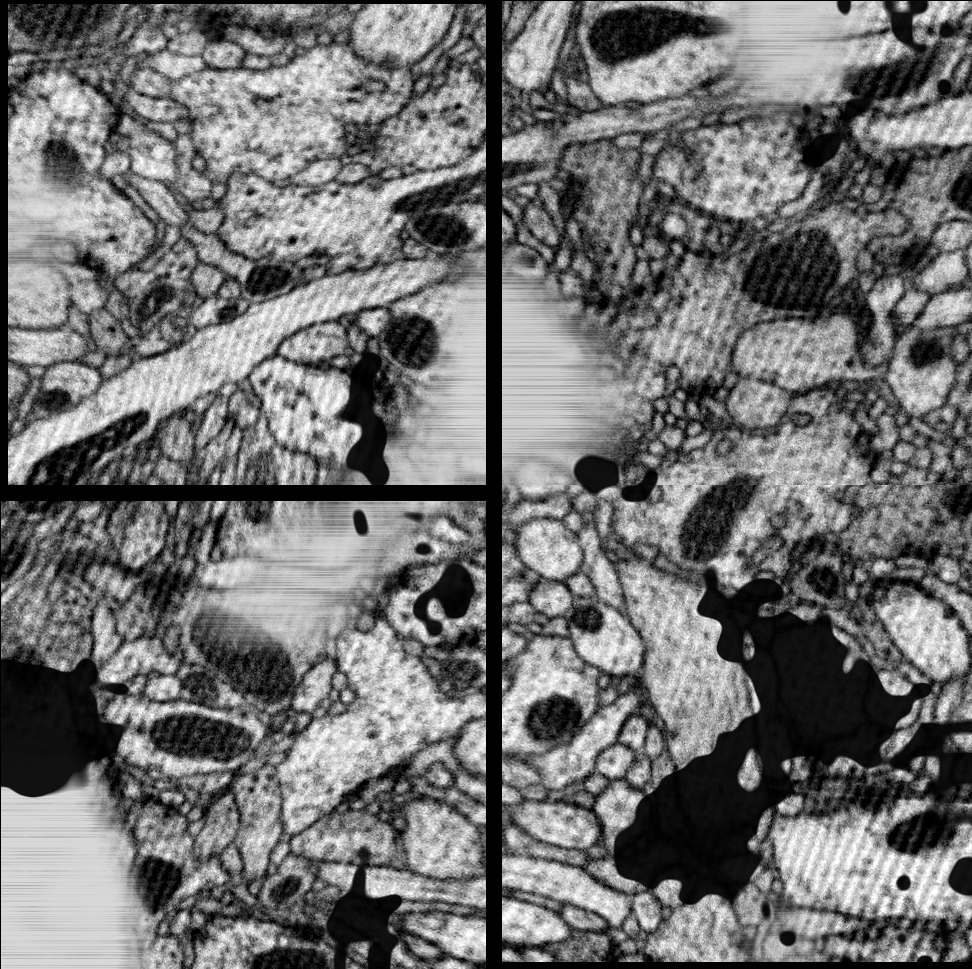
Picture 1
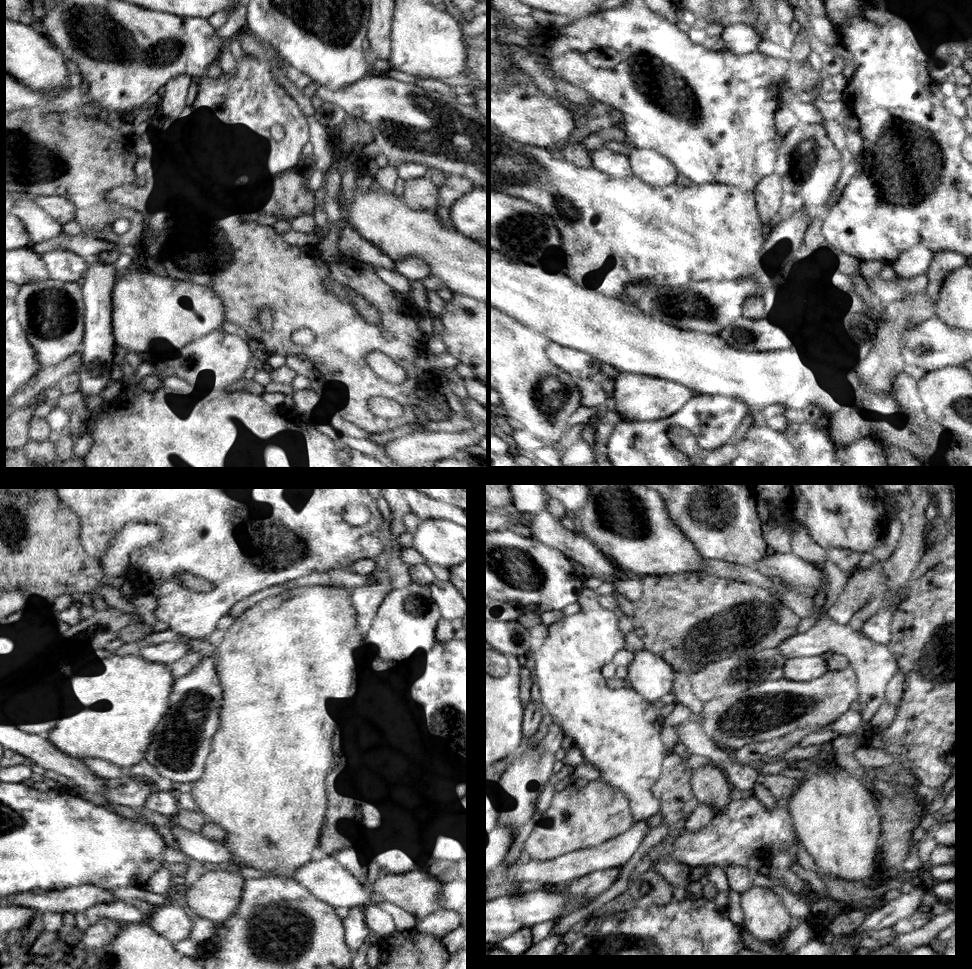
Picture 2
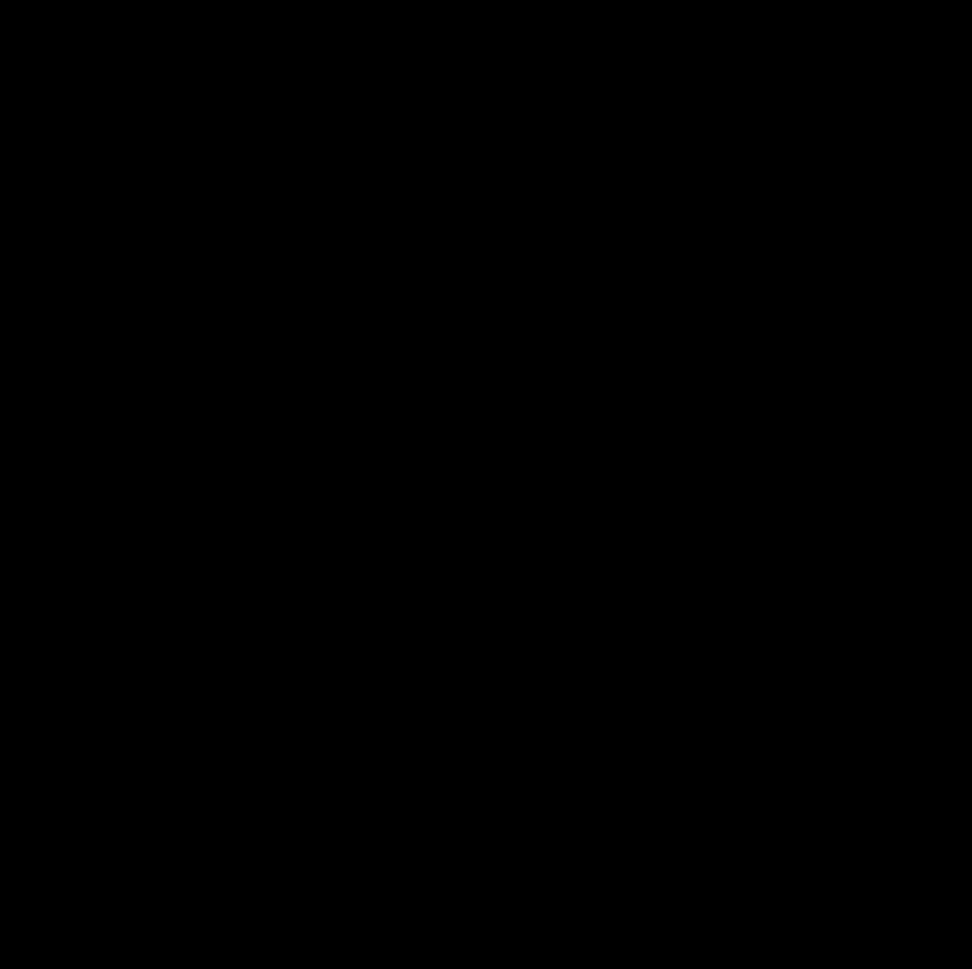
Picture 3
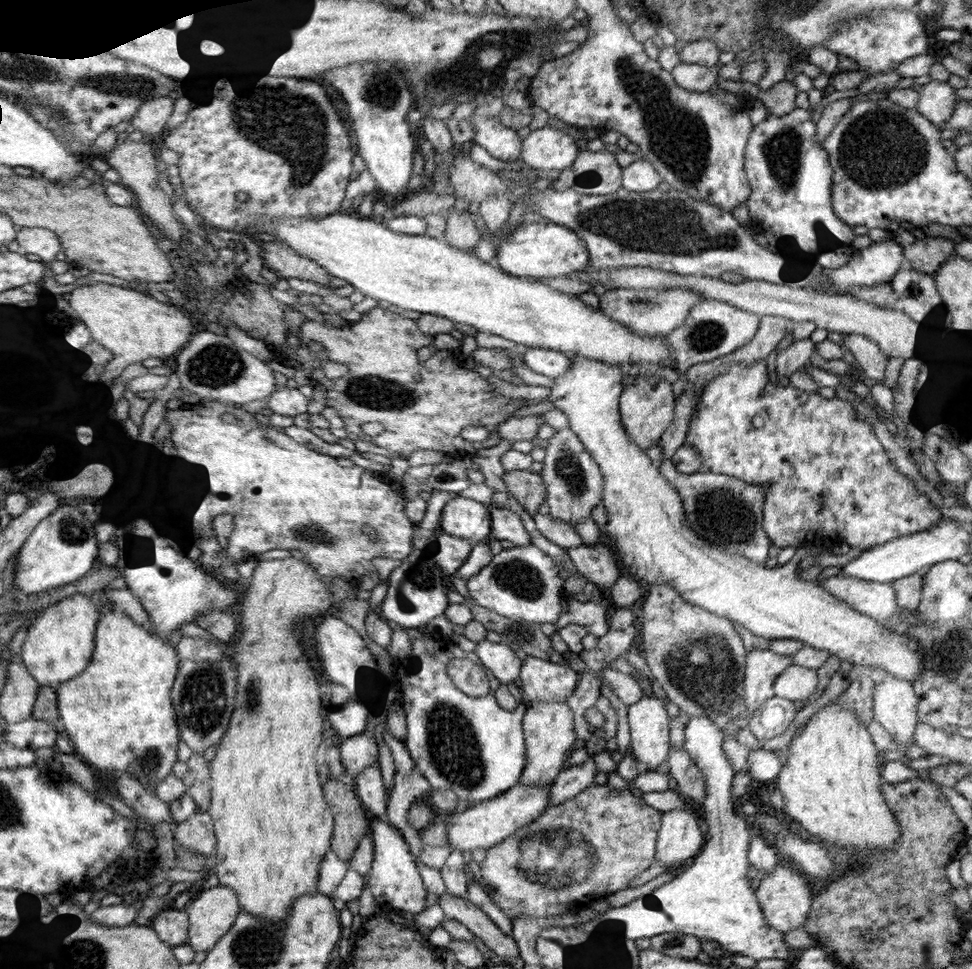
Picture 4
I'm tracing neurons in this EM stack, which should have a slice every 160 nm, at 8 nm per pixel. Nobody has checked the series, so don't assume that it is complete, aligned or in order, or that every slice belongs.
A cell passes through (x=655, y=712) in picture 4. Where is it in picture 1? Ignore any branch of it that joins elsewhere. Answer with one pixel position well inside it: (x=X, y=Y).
(x=314, y=685)

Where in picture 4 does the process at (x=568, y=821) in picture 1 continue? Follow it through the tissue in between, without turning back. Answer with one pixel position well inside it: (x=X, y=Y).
(x=486, y=825)

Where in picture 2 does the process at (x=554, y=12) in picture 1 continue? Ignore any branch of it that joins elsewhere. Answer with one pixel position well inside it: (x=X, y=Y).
(x=425, y=42)

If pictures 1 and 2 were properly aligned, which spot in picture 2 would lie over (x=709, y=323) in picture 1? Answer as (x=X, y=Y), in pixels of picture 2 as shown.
(x=259, y=284)

